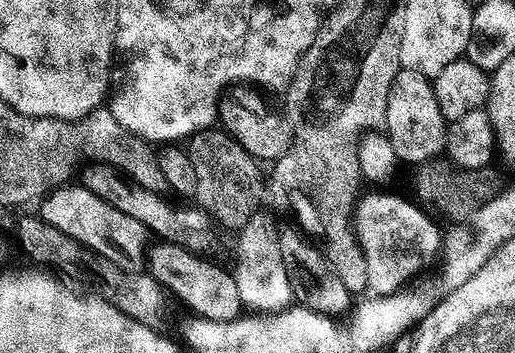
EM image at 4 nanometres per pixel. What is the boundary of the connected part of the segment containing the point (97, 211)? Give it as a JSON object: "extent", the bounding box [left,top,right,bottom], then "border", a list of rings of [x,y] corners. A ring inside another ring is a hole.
{"extent":[37,186,149,261],"border":[[[64,186],[56,189],[38,205],[37,212],[46,224],[52,224],[57,230],[69,234],[69,238],[84,244],[86,248],[95,248],[104,240],[105,243],[112,244],[121,255],[128,256],[131,260],[142,261],[149,247],[147,228],[141,226],[137,218],[121,214],[121,210],[109,206],[109,202],[97,198],[97,194],[82,186]]]}

